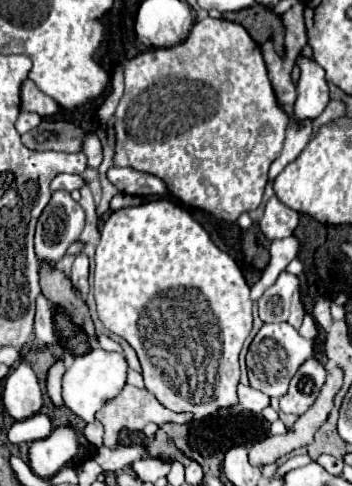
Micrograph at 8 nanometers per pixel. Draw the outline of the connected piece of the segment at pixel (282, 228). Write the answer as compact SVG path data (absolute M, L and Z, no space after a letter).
M275 195L265 205L265 215L259 221L261 231L267 239L283 239L289 237L299 223L299 213L283 205Z

